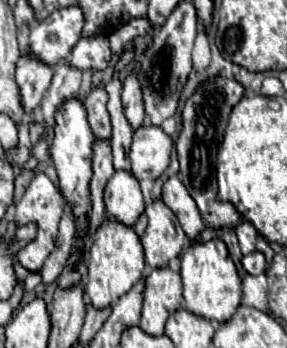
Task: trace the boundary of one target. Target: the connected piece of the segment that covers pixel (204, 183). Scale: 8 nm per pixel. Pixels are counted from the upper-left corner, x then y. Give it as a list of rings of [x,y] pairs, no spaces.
[[[212,77],[196,89],[196,93],[186,101],[182,111],[182,131],[176,141],[176,151],[180,161],[180,181],[184,183],[184,187],[196,201],[200,215],[212,229],[226,229],[226,227],[240,225],[240,215],[236,213],[234,205],[216,199],[218,183],[216,183],[216,167],[214,167],[218,145],[228,125],[228,115],[240,99],[242,99],[242,85],[238,81],[226,77]]]

